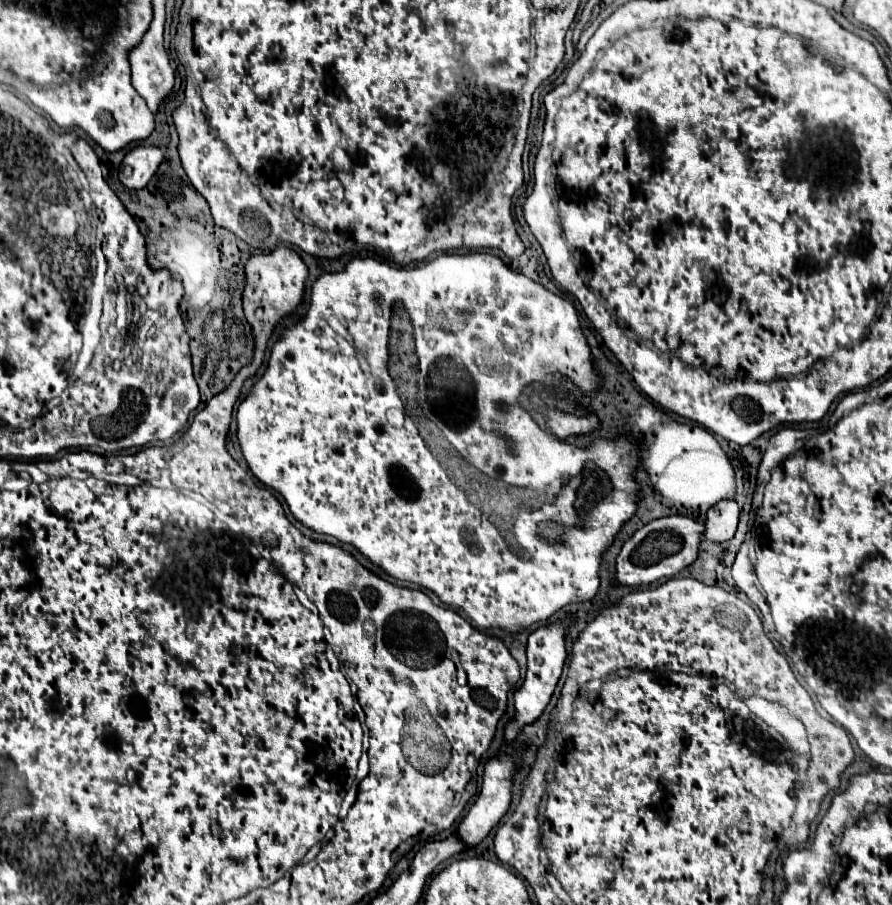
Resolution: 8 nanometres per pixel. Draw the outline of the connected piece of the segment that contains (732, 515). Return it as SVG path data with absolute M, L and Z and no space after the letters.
M722 500L708 510L706 540L726 542L734 536L738 526L738 504L734 500Z

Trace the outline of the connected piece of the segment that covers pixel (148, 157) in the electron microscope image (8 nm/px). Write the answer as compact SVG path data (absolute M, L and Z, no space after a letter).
M136 146L130 150L120 166L120 182L130 190L146 188L150 178L162 164L164 152L156 146Z

